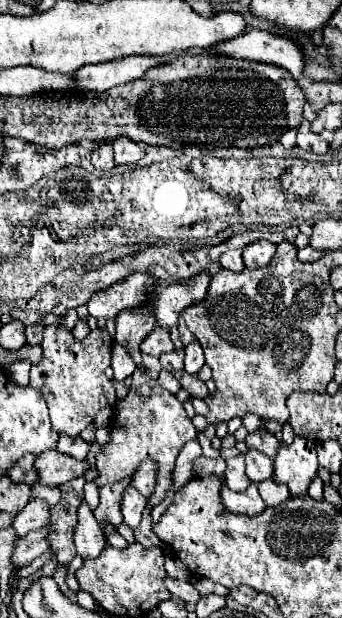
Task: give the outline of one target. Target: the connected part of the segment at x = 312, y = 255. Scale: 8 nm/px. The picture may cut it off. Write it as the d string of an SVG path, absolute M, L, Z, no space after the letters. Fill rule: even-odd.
M310 245L304 247L304 249L298 249L298 259L300 259L302 263L306 263L306 261L308 261L308 263L310 263L310 261L318 261L322 255L324 255L322 251L316 251L316 249L310 247Z

